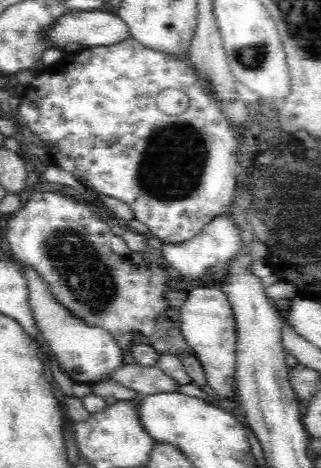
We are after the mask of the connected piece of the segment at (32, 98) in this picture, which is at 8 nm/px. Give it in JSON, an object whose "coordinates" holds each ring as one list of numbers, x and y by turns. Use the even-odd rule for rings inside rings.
{"coordinates":[[133,37,114,46,86,46,83,50,77,52,64,51,62,57,56,63,47,65,40,75,37,75,31,83,26,85,26,90,22,93,19,105,17,105,17,113,23,119,23,123,30,127,40,140,44,141,54,163,62,169,70,171,82,185,90,186,102,195,115,197,127,203,133,211,134,218,146,223,150,227,152,237,159,237,163,243,170,242,171,244,182,245,182,243,186,243,186,241,190,241,195,235,198,235,206,227,206,224,211,222,212,218,226,214,229,211,229,204,232,201,238,182,239,165,236,158,238,141,234,139,232,131,228,129,225,117,217,109,217,105,211,101,210,95,202,90,201,80,195,77,192,65,188,66,186,62,171,61,167,55,147,49],[168,87,180,89,189,99,188,108,177,116,169,116,163,113,156,104,158,94,163,89,168,89]]}

